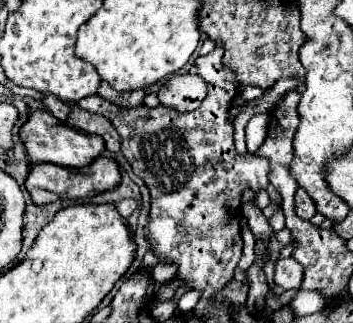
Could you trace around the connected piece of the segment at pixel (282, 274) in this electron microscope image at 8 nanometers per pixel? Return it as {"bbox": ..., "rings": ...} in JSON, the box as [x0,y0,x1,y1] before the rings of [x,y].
{"bbox":[275,259,303,289],"rings":[[[279,259],[275,263],[275,283],[283,289],[299,289],[303,279],[303,267],[295,259]]]}

